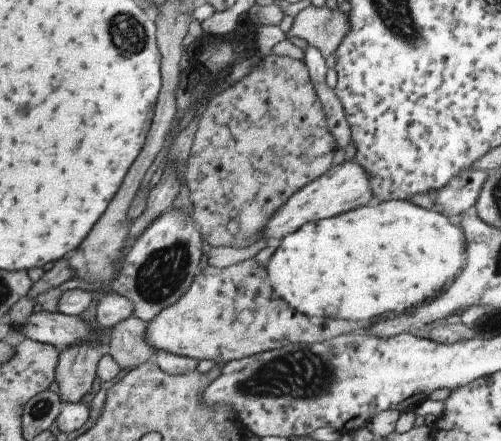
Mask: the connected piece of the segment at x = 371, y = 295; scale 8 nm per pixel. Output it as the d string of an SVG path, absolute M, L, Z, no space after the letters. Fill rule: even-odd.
M398 200L382 201L379 204L374 204L374 206L356 208L328 219L304 224L299 230L282 238L281 242L277 243L277 246L277 251L271 256L269 266L266 267L270 278L269 283L273 285L276 294L301 314L310 317L341 318L346 321L369 321L375 317L385 316L387 312L392 315L418 307L441 290L446 291L453 284L453 281L460 276L468 257L468 246L466 245L464 230L452 224L447 215L435 208L427 210L415 205L415 203Z

